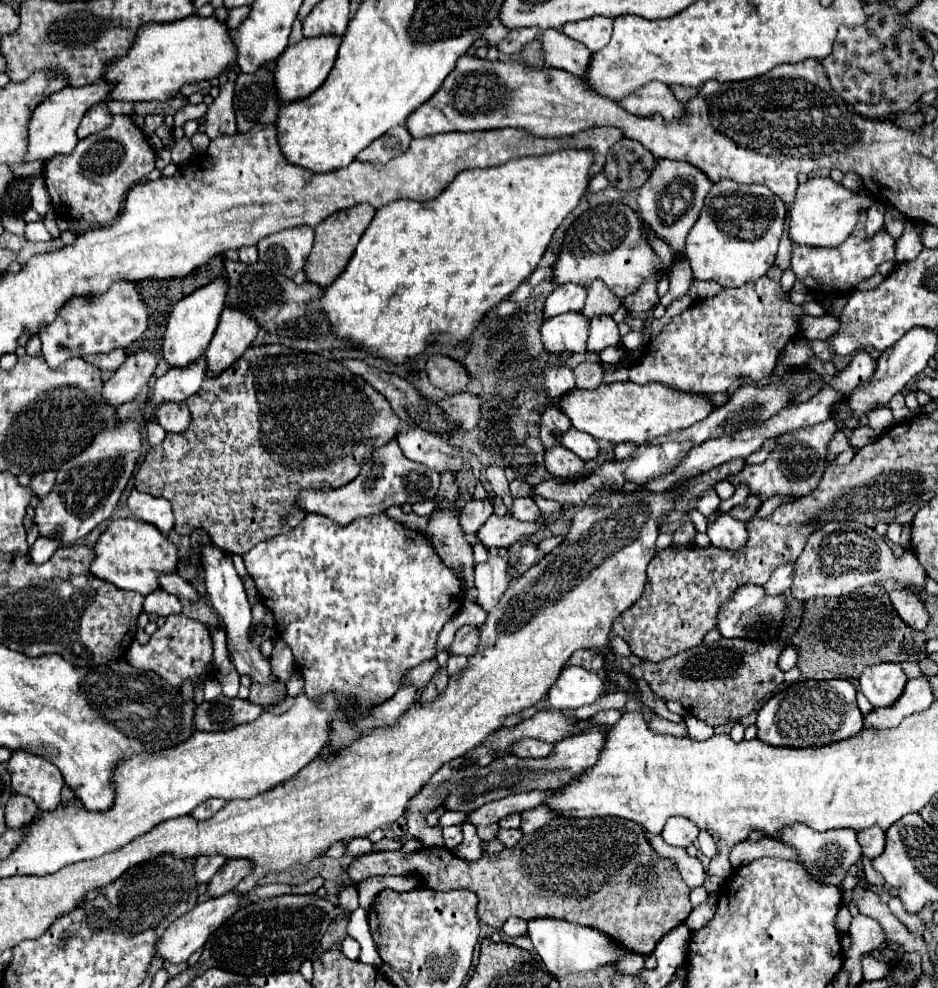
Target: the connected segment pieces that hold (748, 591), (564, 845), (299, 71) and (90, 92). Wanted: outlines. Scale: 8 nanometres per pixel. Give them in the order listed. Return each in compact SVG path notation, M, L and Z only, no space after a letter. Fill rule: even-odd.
M741 585L733 597L719 607L717 613L717 629L725 639L751 639L751 641L773 641L783 631L785 619L789 615L789 603L785 595L767 597L765 589L759 585Z
M561 817L561 819L553 819L551 823L547 823L543 829L537 829L529 835L525 835L519 845L515 845L515 849L503 849L501 853L495 853L495 855L483 855L479 861L475 863L469 863L469 861L463 861L459 857L455 857L447 847L431 847L431 849L419 849L419 851L413 851L413 853L399 853L399 851L379 851L379 853L367 853L367 855L361 855L357 857L351 867L349 867L349 877L353 881L363 881L371 875L405 875L405 873L417 873L423 877L423 885L429 887L429 889L435 889L435 891L453 891L453 889L467 889L467 891L473 891L477 897L479 897L479 921L493 927L493 929L501 929L505 919L515 915L515 917L521 917L525 921L531 921L531 919L539 919L539 917L547 917L547 919L565 919L565 921L571 921L571 923L579 923L579 925L587 925L587 927L593 927L601 933L605 933L607 937L611 937L613 941L617 941L619 945L623 945L625 949L633 951L633 953L639 953L639 955L649 955L653 953L655 945L661 941L663 935L667 935L673 927L677 927L679 923L683 923L689 913L691 913L691 901L689 901L689 887L685 885L685 881L681 879L681 873L677 869L677 865L669 859L661 859L655 855L653 847L649 845L645 833L643 833L643 827L639 827L637 823L633 821L627 821L627 819L619 819L619 817L595 817L595 819L569 819L569 817Z
M313 37L313 39L301 39L295 45L289 45L283 51L283 55L277 59L277 67L275 67L275 83L277 83L281 103L297 101L311 95L333 69L339 45L341 45L341 37Z
M99 81L95 85L83 85L83 87L65 87L53 95L49 95L45 101L41 101L33 113L31 113L31 121L29 121L29 127L27 127L27 161L33 163L33 161L47 161L55 155L67 155L75 149L77 145L77 125L83 117L83 113L103 101L107 97L107 91L109 85Z

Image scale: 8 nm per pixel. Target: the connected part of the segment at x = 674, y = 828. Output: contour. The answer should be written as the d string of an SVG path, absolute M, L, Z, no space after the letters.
M669 817L663 827L663 839L675 847L687 847L697 839L697 825L687 817Z

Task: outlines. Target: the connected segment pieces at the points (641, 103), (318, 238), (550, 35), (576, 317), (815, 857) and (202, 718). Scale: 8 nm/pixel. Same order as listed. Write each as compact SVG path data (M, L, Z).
M659 81L643 85L643 89L637 89L631 93L631 97L623 97L623 101L617 103L625 111L639 117L645 117L649 113L661 113L665 121L679 121L683 117L683 105L675 99L669 87Z
M359 203L359 205L355 205L347 211L339 211L331 217L327 217L325 221L321 221L315 227L315 245L313 245L313 251L311 251L311 255L307 259L307 265L305 265L307 281L311 281L315 285L321 285L321 287L331 285L339 277L339 273L345 269L345 265L349 263L351 255L355 253L355 245L361 239L367 225L371 223L373 215L375 215L375 209L371 205Z
M547 29L541 33L541 43L543 43L543 55L549 67L569 71L577 77L585 77L587 65L593 57L593 51L589 51L585 45L579 41L569 39L565 33Z
M563 313L545 319L541 325L541 341L551 355L559 353L585 353L589 319L581 313Z
M791 825L789 829L783 829L779 837L773 837L773 839L783 845L791 845L791 849L799 853L799 859L797 859L799 865L803 865L803 869L807 869L811 877L815 877L815 881L823 881L825 885L839 887L845 875L849 873L849 869L857 865L863 857L855 829L831 829L831 831L819 833L807 825Z
M217 697L213 701L203 701L195 711L195 727L203 731L227 731L235 725L255 721L263 713L261 705L251 705L247 699L239 697Z

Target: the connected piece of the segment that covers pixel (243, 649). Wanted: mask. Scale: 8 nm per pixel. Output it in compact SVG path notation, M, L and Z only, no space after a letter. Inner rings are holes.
M207 545L201 551L201 567L205 571L205 583L207 583L207 595L211 605L215 607L215 611L221 615L223 623L225 623L225 631L227 631L227 649L231 655L233 665L237 667L237 671L241 675L249 675L253 683L263 683L263 685L273 685L279 679L275 677L275 673L271 671L271 663L267 657L263 657L261 649L251 641L249 637L249 627L251 627L251 605L247 601L243 583L233 567L231 555L223 553L219 547L215 545Z

